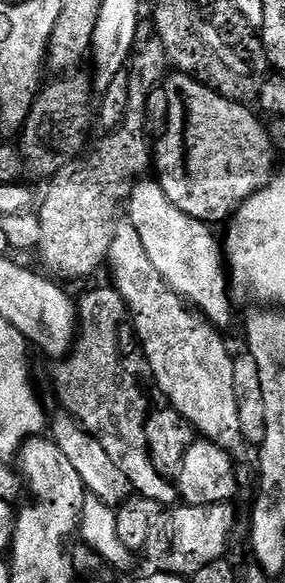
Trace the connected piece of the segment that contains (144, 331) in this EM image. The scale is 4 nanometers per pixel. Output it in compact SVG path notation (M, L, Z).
M119 221L115 224L115 230L111 233L111 244L109 245L109 251L107 253L106 266L111 267L111 279L115 290L121 293L121 297L125 301L128 311L131 312L131 321L135 324L135 333L139 337L139 345L143 349L143 355L147 359L147 365L149 368L150 378L159 386L159 391L164 395L166 402L175 410L180 411L183 416L188 419L193 426L195 426L196 432L202 438L211 439L214 443L221 445L226 451L232 453L238 453L242 447L245 447L245 440L241 433L241 413L237 413L237 393L233 389L233 365L235 359L231 351L227 348L227 343L222 339L220 332L214 325L207 322L203 318L200 312L192 309L188 304L183 302L183 298L180 297L175 291L172 291L171 286L165 281L165 277L161 277L161 273L157 273L157 268L153 265L153 261L149 261L149 253L145 253L145 245L141 245L141 237L137 237L137 229L133 229L133 225L129 221Z

